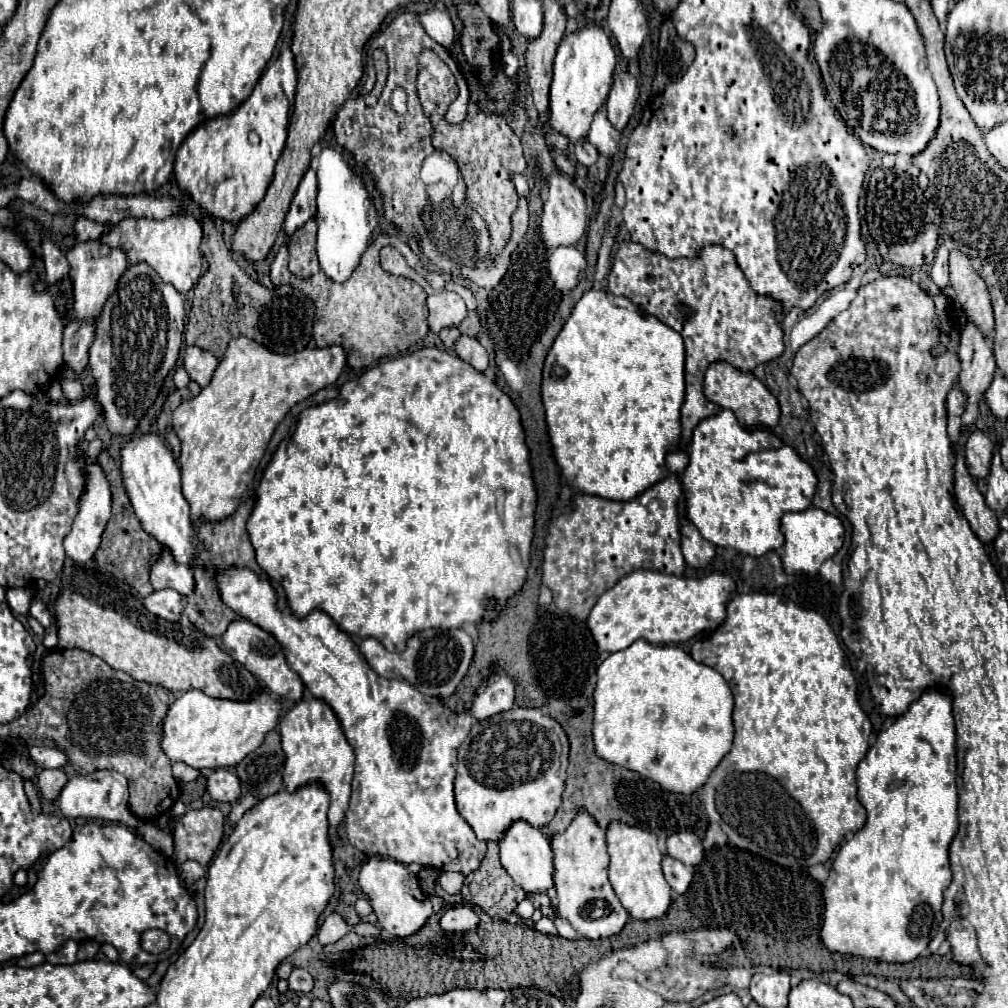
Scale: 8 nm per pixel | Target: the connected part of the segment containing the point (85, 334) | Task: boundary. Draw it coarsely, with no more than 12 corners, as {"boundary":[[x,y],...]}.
{"boundary":[[97,240],[69,250],[75,304],[63,360],[81,374],[127,256]]}

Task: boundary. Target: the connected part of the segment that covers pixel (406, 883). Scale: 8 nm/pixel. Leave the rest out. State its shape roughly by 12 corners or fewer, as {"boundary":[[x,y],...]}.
{"boundary":[[365,856],[359,886],[389,936],[433,914],[405,864]]}

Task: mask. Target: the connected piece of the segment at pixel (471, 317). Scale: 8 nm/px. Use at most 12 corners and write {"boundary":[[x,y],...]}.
{"boundary":[[469,311],[459,326],[462,334],[478,337],[481,320]]}

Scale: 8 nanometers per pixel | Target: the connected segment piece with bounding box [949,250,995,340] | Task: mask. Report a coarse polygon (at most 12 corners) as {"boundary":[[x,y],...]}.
{"boundary":[[951,250],[951,286],[967,320],[991,340],[987,284],[969,258]]}

